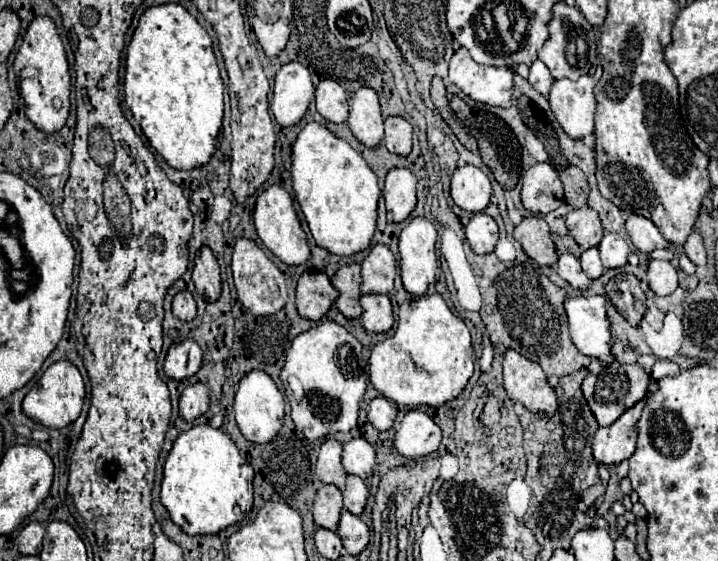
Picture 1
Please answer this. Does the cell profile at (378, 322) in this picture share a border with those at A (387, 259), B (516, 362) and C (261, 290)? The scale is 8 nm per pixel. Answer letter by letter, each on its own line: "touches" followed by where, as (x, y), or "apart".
A: touches (374, 293)
B: apart
C: apart

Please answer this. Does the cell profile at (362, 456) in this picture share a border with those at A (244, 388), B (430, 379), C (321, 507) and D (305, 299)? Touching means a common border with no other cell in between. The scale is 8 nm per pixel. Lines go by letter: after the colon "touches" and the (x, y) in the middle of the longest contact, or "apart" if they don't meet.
A: apart
B: apart
C: apart
D: apart

